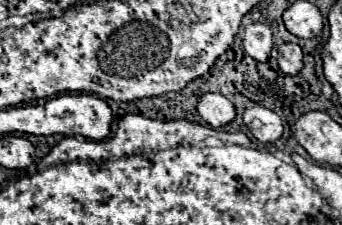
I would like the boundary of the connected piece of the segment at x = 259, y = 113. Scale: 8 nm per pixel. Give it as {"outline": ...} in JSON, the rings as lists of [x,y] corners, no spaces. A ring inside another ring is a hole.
{"outline":[[[252,106],[244,112],[244,124],[252,132],[252,136],[260,142],[274,142],[282,136],[282,120],[276,112],[264,106]]]}

